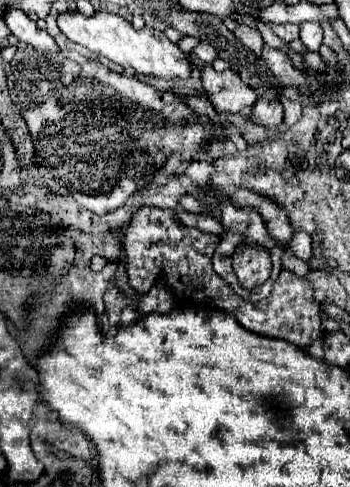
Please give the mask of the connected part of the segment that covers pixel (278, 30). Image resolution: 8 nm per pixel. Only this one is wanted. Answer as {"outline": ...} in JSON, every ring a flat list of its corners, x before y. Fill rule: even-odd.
{"outline":[[280,24,280,26,272,26,272,30,284,42,298,40,298,36,300,36,300,26,298,24]]}

